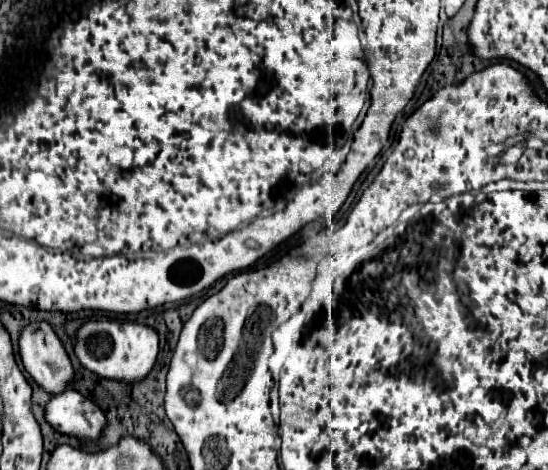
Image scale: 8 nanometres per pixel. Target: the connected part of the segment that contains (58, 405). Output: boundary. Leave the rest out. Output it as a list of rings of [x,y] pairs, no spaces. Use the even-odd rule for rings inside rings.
[[[67,389],[65,393],[51,397],[45,417],[55,431],[91,443],[99,441],[107,427],[105,411],[75,389]]]

